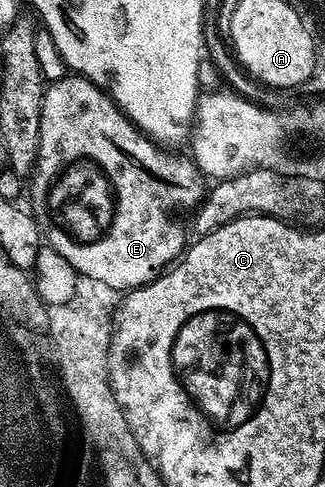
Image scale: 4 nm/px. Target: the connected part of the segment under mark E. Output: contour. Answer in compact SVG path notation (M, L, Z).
M67 73L63 79L53 80L43 90L40 135L46 135L46 159L42 163L42 171L46 175L54 173L64 161L80 155L92 155L98 161L104 161L104 167L108 169L118 189L118 213L110 237L102 243L96 243L94 247L72 247L72 255L66 262L72 265L72 269L76 269L81 275L96 277L96 281L104 281L104 285L112 285L112 289L125 293L133 291L135 287L143 287L145 283L151 283L181 256L188 238L186 239L185 233L178 228L178 223L174 220L174 210L177 207L197 208L208 190L207 184L202 184L204 176L193 158L181 159L178 153L155 143L115 105L105 91L101 91L92 81L73 73Z

